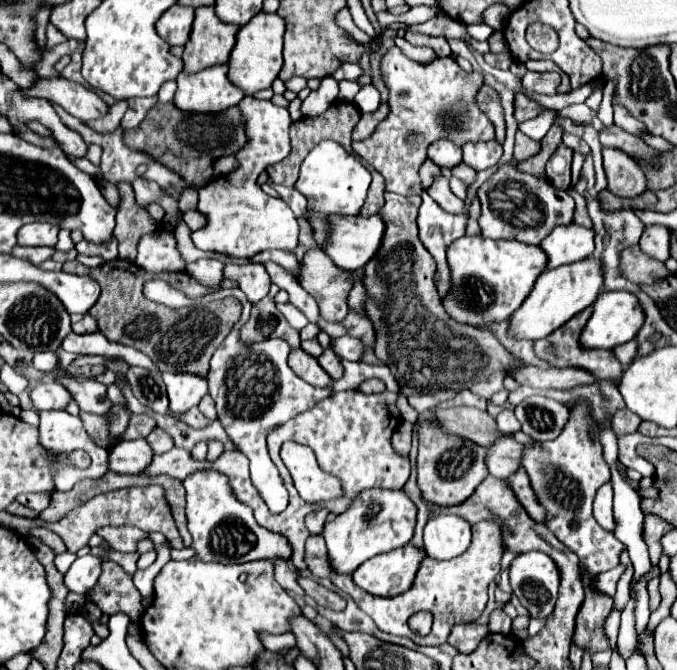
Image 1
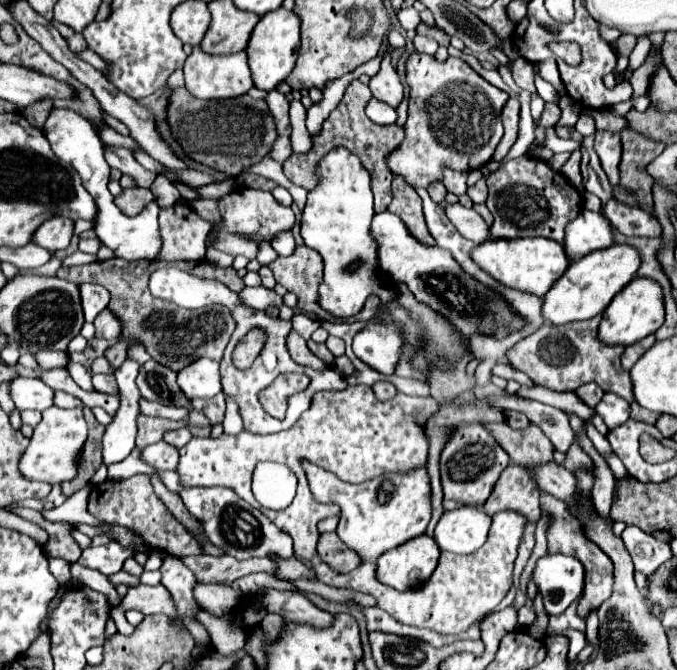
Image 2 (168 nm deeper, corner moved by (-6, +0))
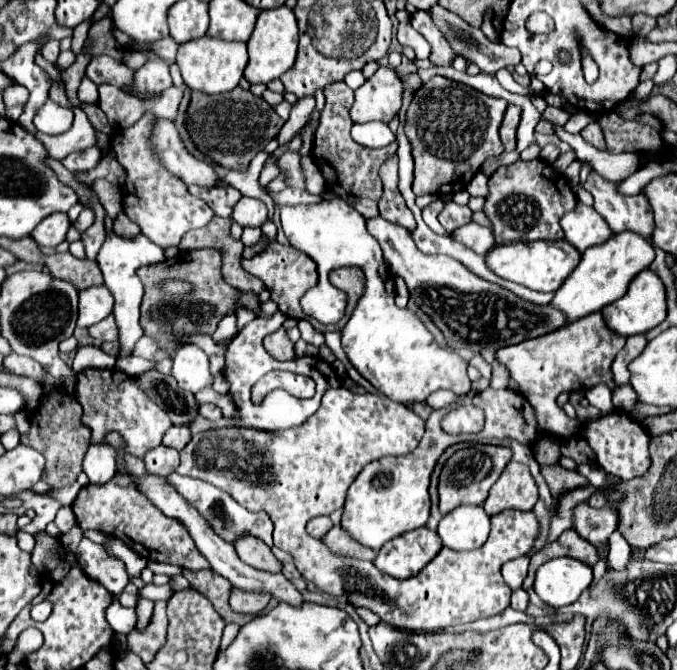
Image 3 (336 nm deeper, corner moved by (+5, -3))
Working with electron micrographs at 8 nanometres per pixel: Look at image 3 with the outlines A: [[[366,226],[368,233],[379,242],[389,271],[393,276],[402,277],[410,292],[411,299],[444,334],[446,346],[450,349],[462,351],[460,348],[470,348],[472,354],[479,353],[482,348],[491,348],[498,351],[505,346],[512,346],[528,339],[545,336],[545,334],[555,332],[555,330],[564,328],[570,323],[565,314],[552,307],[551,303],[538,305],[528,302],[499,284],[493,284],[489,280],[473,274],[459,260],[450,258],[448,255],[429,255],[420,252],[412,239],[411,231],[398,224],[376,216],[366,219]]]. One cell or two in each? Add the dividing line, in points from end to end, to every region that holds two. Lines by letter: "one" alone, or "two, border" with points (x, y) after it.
A: one

